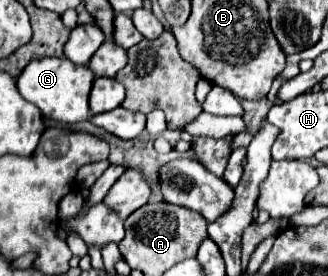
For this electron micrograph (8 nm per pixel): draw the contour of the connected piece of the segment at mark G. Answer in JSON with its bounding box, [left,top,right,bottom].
[16,57,94,125]

